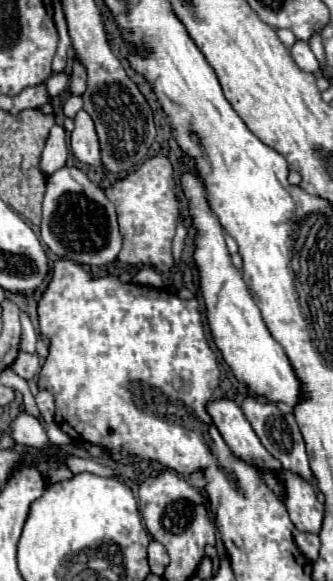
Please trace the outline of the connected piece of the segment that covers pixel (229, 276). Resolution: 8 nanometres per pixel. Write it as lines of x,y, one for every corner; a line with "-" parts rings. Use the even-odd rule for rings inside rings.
191,171
181,177
183,191
189,199
189,211
199,231
195,239
193,259
201,273
201,291
207,305
207,321
215,339
215,345
221,349
225,363
233,369
235,377
243,381
255,395
261,395
273,403
283,401
295,407
303,399
303,383
297,379
289,357
283,347
271,337
267,325
261,319
261,313
241,277
241,271
231,263
231,255
225,245
221,223
215,219
207,203
207,189
201,177

